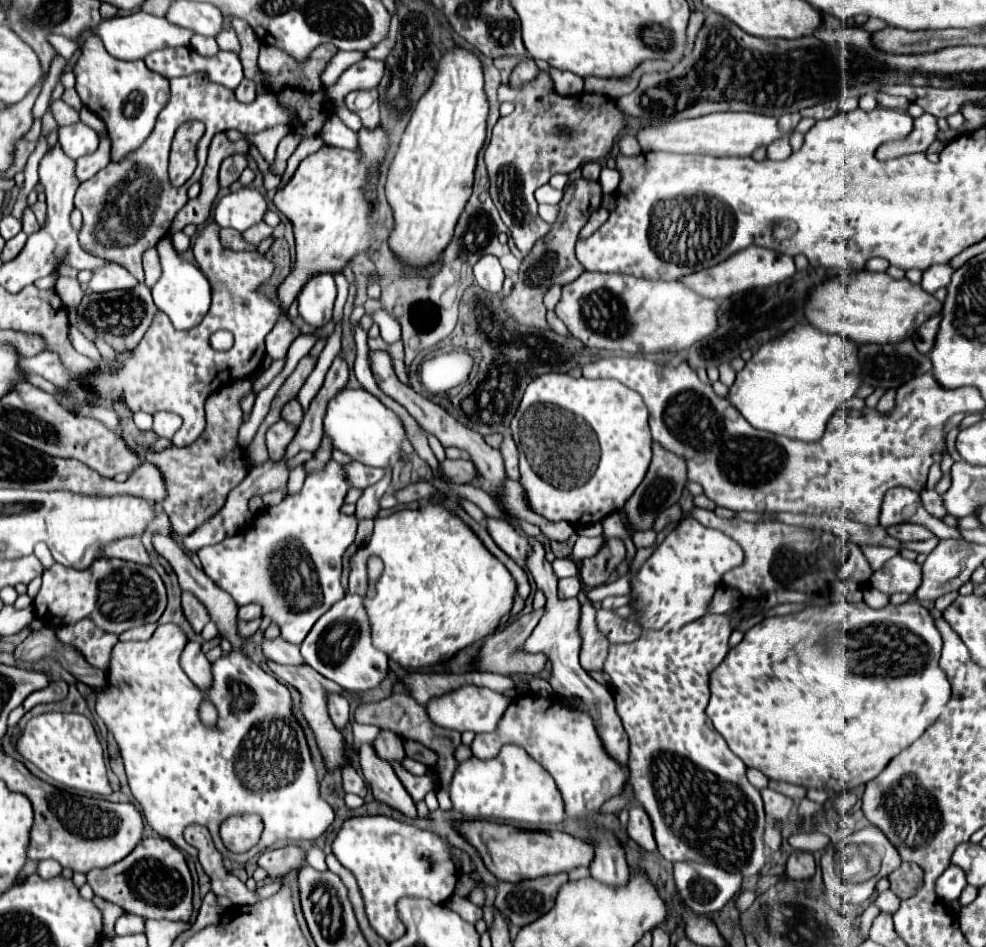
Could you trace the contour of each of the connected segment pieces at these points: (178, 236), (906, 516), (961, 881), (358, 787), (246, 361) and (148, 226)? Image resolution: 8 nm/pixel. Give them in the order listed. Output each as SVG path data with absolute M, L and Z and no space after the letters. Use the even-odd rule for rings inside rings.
M182 231L178 233L172 233L172 247L176 247L176 253L186 253L191 244L191 238L187 235L184 235Z
M892 487L884 495L880 525L892 527L898 523L920 523L928 527L938 539L962 539L958 527L948 527L940 519L932 517L920 501L920 495L908 487Z
M950 865L936 881L936 893L942 901L950 903L950 901L956 901L962 893L962 889L966 887L966 875L960 867L956 865Z
M345 767L341 770L342 787L346 789L346 793L360 795L366 797L366 785L364 779L352 767Z
M208 223L196 237L192 253L200 271L212 283L212 305L200 325L188 331L172 327L170 319L158 311L144 339L134 349L132 357L116 371L100 371L90 377L90 387L104 399L120 399L132 413L136 411L172 411L184 419L182 429L172 443L178 447L190 445L206 427L204 403L214 391L232 385L238 379L250 377L258 371L264 359L264 337L276 323L280 307L260 293L260 285L272 275L274 265L258 251L224 249L218 239L220 227ZM218 329L234 333L234 345L228 351L210 347L210 335Z
M206 73L176 77L170 81L170 89L170 101L160 111L148 141L144 141L136 151L128 153L126 159L118 163L112 161L92 179L84 181L78 187L74 199L74 205L82 211L84 217L84 223L78 231L80 247L92 255L120 263L140 283L144 281L142 253L150 247L156 247L158 241L170 231L172 219L189 200L186 191L202 177L195 169L193 176L182 187L174 187L170 183L168 155L176 129L186 121L202 121L206 125L206 139L212 139L214 133L226 131L230 127L236 127L240 133L258 133L274 125L288 125L290 121L288 111L280 107L276 97L260 93L252 103L240 103L232 89L210 81Z

